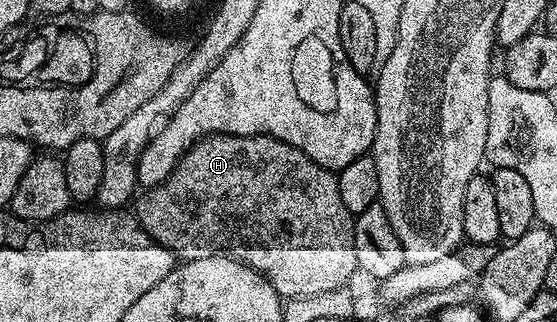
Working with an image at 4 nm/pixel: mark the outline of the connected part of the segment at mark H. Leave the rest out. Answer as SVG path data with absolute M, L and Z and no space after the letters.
M203 136L198 143L182 154L178 165L163 184L158 184L155 188L147 188L141 194L142 197L141 195L137 197L137 200L139 199L138 209L136 209L138 223L157 244L163 244L166 249L173 252L179 261L199 260L225 254L232 257L233 260L242 261L250 268L255 268L277 290L279 296L287 301L307 300L310 296L328 294L337 288L347 287L351 283L349 280L358 272L356 246L354 245L355 217L348 210L348 206L344 206L340 198L337 175L331 169L319 168L303 152L271 136Z

